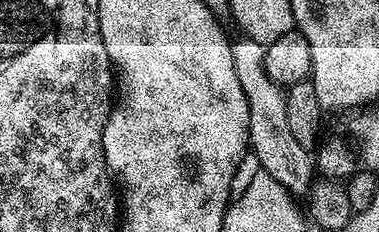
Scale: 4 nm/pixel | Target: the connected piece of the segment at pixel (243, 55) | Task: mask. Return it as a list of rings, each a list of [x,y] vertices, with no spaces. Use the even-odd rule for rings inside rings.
[[[245,36],[239,40],[232,41],[232,54],[238,71],[238,83],[242,91],[246,91],[246,107],[250,107],[250,151],[258,159],[261,170],[274,175],[274,179],[278,179],[278,183],[282,183],[288,193],[307,194],[314,184],[314,161],[309,150],[304,149],[302,143],[298,143],[298,139],[294,139],[294,134],[290,132],[286,119],[286,92],[266,75],[265,46]]]

